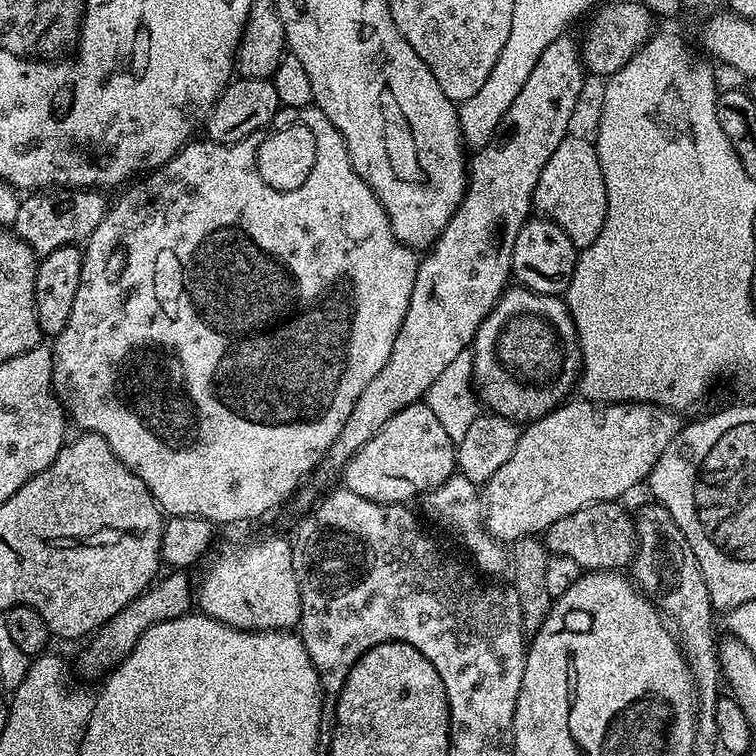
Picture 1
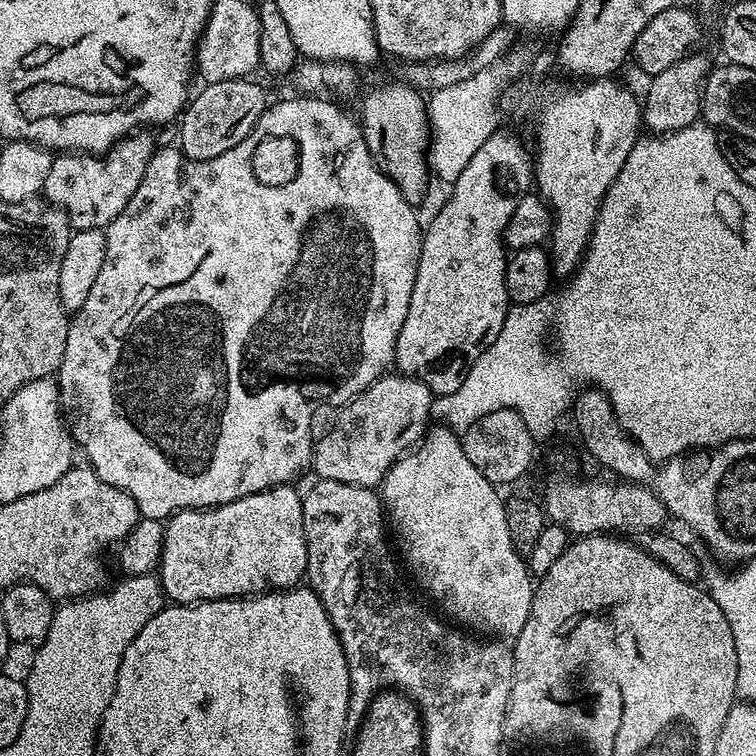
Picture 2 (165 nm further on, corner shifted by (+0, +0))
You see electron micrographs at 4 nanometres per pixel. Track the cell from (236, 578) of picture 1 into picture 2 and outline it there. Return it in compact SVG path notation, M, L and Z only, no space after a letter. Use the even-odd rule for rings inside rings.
M280 484L216 508L188 508L164 524L158 579L172 604L231 600L295 588L308 570L304 502L292 484Z

